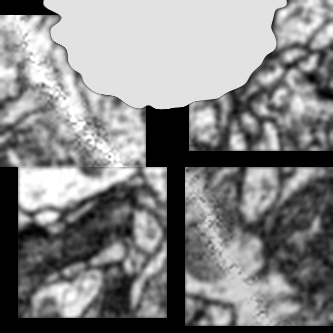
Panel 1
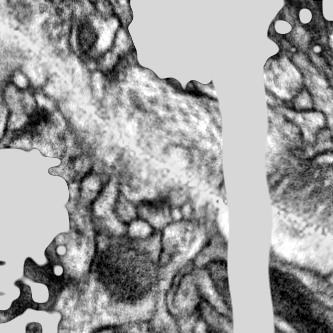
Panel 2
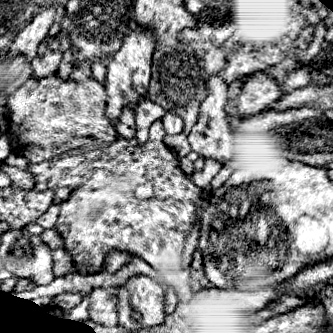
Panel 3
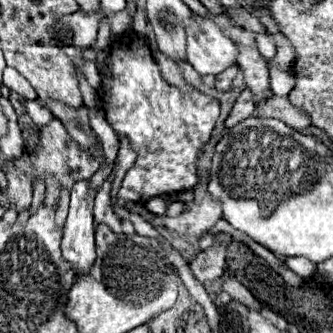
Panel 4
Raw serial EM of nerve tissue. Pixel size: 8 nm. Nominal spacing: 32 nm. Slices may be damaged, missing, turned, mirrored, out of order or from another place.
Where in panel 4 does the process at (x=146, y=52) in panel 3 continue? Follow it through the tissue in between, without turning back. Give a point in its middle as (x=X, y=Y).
(x=78, y=245)

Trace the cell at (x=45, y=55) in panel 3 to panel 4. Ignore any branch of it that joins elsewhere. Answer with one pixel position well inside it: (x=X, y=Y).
(x=20, y=190)

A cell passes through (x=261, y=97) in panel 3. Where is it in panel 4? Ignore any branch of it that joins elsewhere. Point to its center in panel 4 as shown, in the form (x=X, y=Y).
(x=210, y=262)

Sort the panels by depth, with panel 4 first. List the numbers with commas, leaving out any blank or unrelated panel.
4, 1, 2, 3

